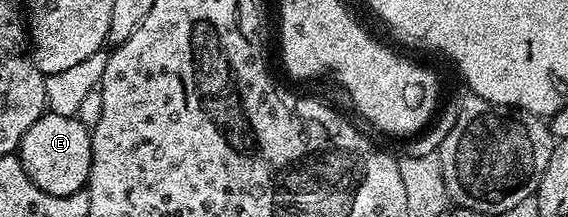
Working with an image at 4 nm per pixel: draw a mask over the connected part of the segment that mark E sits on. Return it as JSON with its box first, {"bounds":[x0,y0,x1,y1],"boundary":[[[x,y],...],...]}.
{"bounds":[18,112,92,196],"boundary":[[[45,112],[39,120],[30,124],[30,128],[20,141],[18,157],[26,176],[42,192],[50,196],[70,196],[85,189],[90,176],[92,159],[92,135],[89,127],[80,123],[76,116],[62,116]]]}

